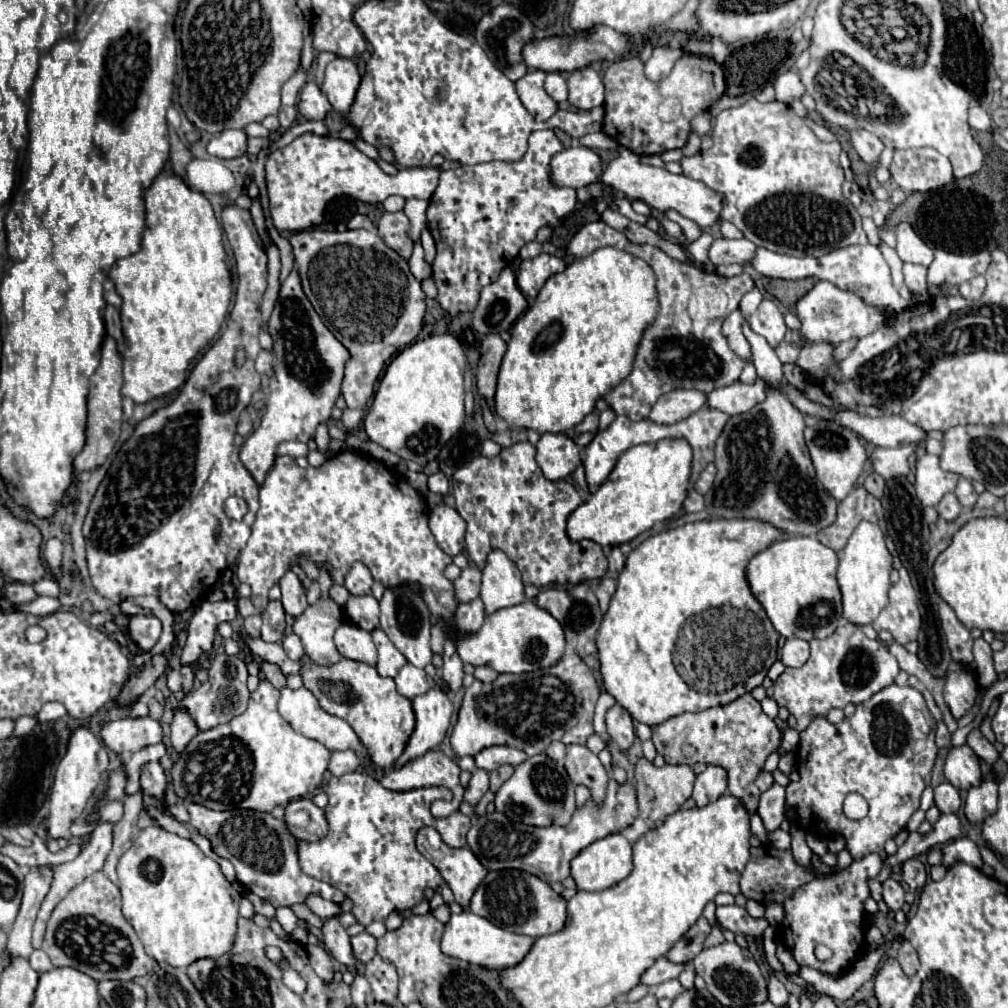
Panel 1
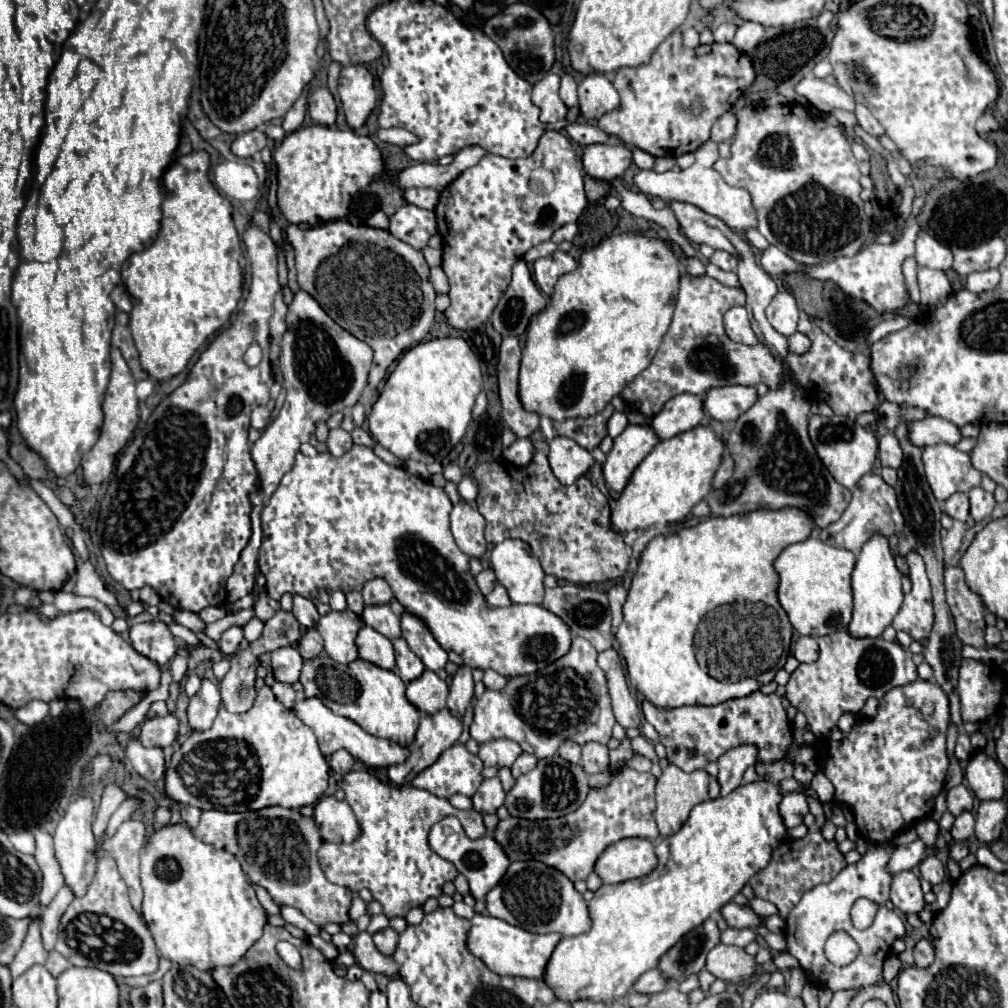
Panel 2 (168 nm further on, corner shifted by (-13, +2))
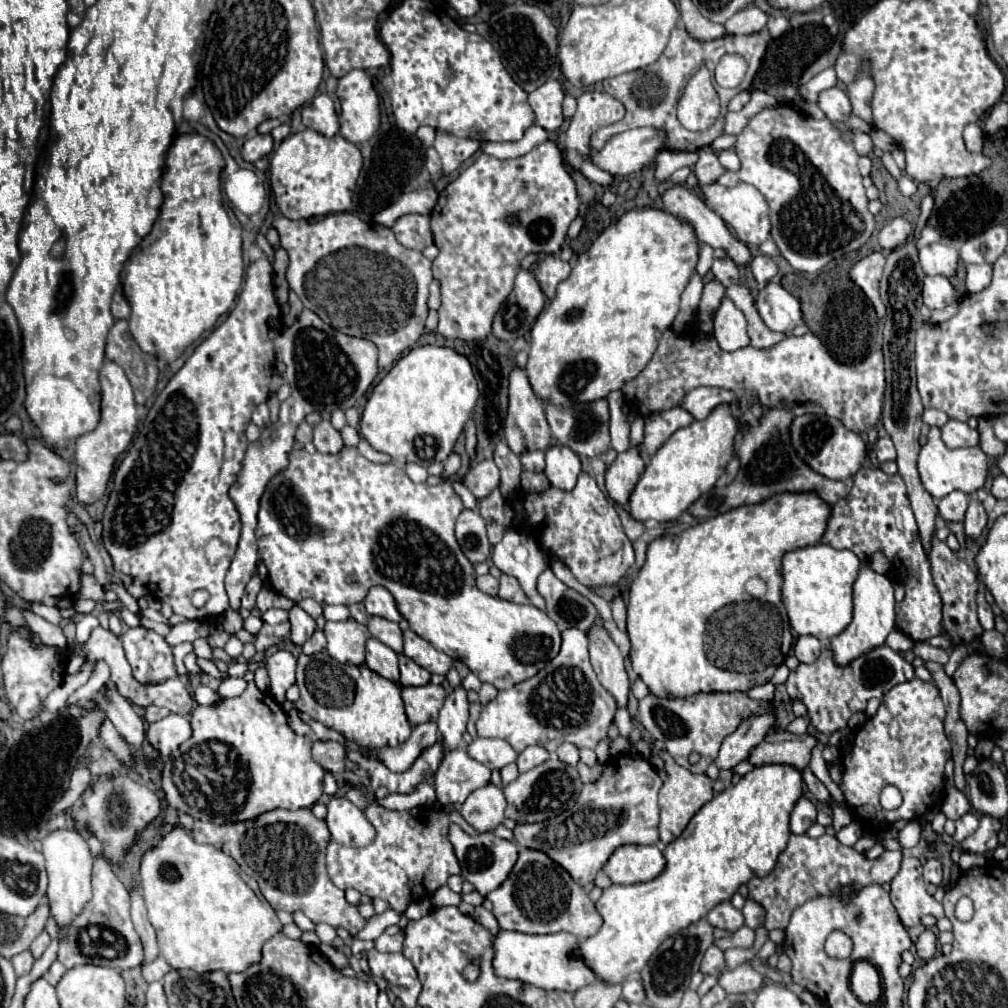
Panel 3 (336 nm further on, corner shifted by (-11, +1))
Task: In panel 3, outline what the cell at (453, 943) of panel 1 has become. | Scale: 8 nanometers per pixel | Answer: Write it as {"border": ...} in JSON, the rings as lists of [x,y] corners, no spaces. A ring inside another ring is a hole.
{"border":[[[500,929],[494,935],[494,959],[492,967],[496,969],[498,977],[506,979],[518,979],[524,983],[530,983],[534,987],[552,991],[576,991],[580,987],[592,985],[596,981],[594,973],[576,957],[572,957],[572,951],[576,947],[578,939],[572,933],[552,933],[552,935],[528,935],[520,931],[504,931]]]}

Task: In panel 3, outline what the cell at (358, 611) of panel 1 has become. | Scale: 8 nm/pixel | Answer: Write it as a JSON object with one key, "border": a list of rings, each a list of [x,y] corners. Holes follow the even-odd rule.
{"border":[[[370,617],[366,627],[368,627],[368,631],[370,631],[372,637],[376,637],[384,645],[392,647],[396,653],[402,651],[402,631],[400,631],[398,623],[388,621],[384,617]]]}

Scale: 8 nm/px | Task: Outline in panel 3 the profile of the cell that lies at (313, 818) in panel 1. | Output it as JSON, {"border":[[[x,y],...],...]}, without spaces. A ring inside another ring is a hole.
{"border":[[[346,797],[330,799],[326,823],[330,829],[332,841],[348,847],[364,847],[376,835],[374,827],[364,817],[364,813]]]}

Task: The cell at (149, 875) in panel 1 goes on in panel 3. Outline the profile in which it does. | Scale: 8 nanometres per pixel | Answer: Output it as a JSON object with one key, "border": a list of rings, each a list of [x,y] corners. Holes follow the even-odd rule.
{"border":[[[174,827],[162,841],[148,849],[140,863],[140,887],[148,909],[148,921],[156,929],[160,955],[172,969],[192,969],[196,973],[208,971],[244,971],[260,961],[262,945],[282,929],[276,911],[262,897],[258,881],[244,873],[232,857],[214,845],[196,843],[184,827]]]}

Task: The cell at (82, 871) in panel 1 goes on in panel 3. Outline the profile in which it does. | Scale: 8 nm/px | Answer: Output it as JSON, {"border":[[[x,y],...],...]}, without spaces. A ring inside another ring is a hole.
{"border":[[[42,931],[42,933],[40,933],[40,935],[38,935],[34,941],[32,941],[30,951],[34,953],[34,957],[36,957],[36,959],[38,959],[38,957],[40,957],[40,955],[46,951],[46,947],[50,945],[50,941],[52,941],[52,939],[50,939],[48,931]]]}

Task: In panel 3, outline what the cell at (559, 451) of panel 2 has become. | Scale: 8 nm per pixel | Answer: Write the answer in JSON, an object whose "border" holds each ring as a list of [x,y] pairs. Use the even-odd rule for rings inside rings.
{"border":[[[552,445],[546,449],[546,477],[552,487],[570,491],[576,485],[576,479],[580,475],[580,457],[578,453],[572,453],[566,445]]]}

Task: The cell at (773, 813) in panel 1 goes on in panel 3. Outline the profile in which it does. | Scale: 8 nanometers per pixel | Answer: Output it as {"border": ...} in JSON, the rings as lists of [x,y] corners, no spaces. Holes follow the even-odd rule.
{"border":[[[800,797],[790,813],[790,831],[796,835],[804,833],[816,821],[816,813],[816,805],[806,797]]]}

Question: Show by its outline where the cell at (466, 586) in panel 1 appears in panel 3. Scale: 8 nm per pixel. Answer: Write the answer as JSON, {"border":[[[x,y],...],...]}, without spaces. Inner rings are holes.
{"border":[[[480,575],[476,577],[476,585],[480,591],[488,593],[488,595],[496,595],[498,593],[498,579],[494,579],[492,575]]]}

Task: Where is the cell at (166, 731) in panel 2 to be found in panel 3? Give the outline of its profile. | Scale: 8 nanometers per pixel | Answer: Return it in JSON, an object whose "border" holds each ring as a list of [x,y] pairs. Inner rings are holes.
{"border":[[[170,713],[168,717],[152,723],[146,731],[146,737],[148,737],[150,745],[154,749],[158,749],[162,755],[170,755],[190,735],[192,735],[190,721],[182,715],[176,715],[176,713]]]}

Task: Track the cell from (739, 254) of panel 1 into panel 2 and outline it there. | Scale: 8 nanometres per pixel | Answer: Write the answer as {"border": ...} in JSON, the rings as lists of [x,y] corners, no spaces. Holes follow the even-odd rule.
{"border":[[[716,250],[714,256],[710,258],[712,264],[716,264],[718,268],[726,270],[726,272],[736,272],[736,266],[738,266],[738,260],[734,256],[730,256],[728,252],[722,252],[722,250]]]}

